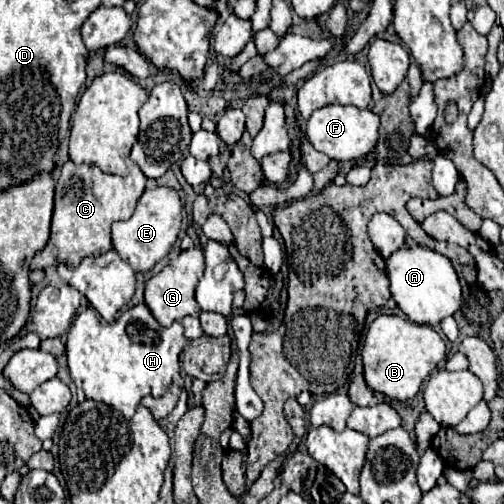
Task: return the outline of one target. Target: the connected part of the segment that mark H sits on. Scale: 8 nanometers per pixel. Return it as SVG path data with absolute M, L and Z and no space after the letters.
M145 303L127 309L127 313L121 313L113 323L103 321L93 307L87 307L83 313L77 315L75 323L69 329L67 363L69 363L69 373L71 373L73 383L79 389L83 389L87 399L101 401L101 403L121 411L129 419L129 417L133 417L137 405L141 403L141 399L145 395L163 397L167 393L167 389L173 381L173 375L179 373L179 355L185 345L187 345L187 339L183 335L183 325L173 323L169 329L161 327Z

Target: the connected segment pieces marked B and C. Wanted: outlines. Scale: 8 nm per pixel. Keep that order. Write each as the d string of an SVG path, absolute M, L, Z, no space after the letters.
M379 315L367 329L363 343L365 381L373 391L391 399L413 399L423 379L447 357L447 345L431 325L417 325L399 315Z
M129 159L129 175L109 175L101 173L91 165L75 165L67 161L61 169L61 175L55 185L55 207L51 221L51 239L37 257L33 257L31 271L57 267L65 263L69 269L77 267L83 257L101 255L111 249L111 223L127 221L133 215L133 209L147 187L147 177L143 171Z

